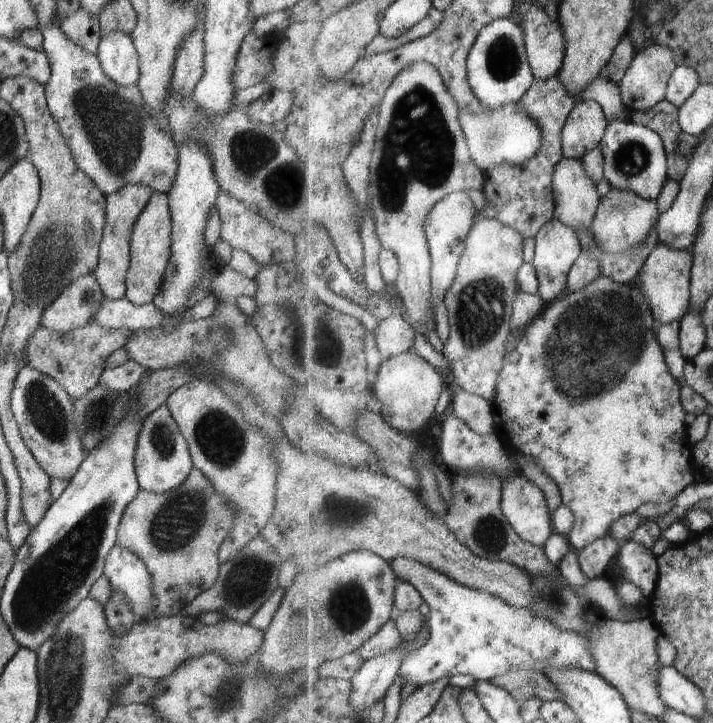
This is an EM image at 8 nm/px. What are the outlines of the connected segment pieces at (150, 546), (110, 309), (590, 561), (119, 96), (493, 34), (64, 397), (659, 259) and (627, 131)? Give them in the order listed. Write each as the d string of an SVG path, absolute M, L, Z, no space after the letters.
M192 468L182 486L164 494L138 490L136 498L124 508L116 544L134 552L146 566L154 600L152 616L182 615L194 597L214 586L219 567L223 565L217 557L218 549L226 534L234 528L234 520L234 510L216 494L198 468Z
M103 296L96 314L88 324L114 330L153 329L168 327L168 318L153 303L136 306L126 297L108 300Z
M606 535L584 548L579 553L582 570L590 578L601 578L612 560L621 553L620 542L614 536Z
M42 24L37 27L42 33L42 49L50 65L44 98L78 168L85 172L105 195L124 188L126 184L144 184L154 191L168 194L178 172L178 148L170 137L160 132L156 120L148 114L146 102L142 100L138 86L120 86L112 82L104 74L98 57L68 40L60 26Z
M512 17L498 18L484 31L480 32L480 36L478 36L469 56L469 80L481 103L490 106L490 108L502 108L510 102L519 102L528 94L528 91L536 82L536 76L530 64L526 33L522 25L514 22Z
M27 365L19 368L10 406L18 432L38 466L50 478L70 482L87 457L74 424L74 401L70 395L53 378Z
M660 243L648 258L642 272L635 281L650 300L656 322L670 324L682 320L692 304L691 278L695 253L693 250L678 250Z
M632 120L610 121L601 144L606 156L605 173L614 188L632 190L648 200L658 200L670 179L668 151L662 136Z

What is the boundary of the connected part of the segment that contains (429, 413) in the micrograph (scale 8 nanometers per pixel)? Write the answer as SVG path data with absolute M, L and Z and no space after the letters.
M408 350L396 358L384 361L380 366L373 382L375 403L390 425L412 434L422 430L436 416L436 406L444 392L444 384L448 384L444 382L444 374L440 374L432 362L414 354L414 350Z

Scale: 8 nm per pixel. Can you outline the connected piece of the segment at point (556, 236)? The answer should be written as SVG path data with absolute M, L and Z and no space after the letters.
M554 218L552 222L546 224L535 240L536 250L533 263L539 272L540 294L549 306L568 293L570 272L578 262L578 258L582 256L582 240L572 226L560 222L558 218Z

